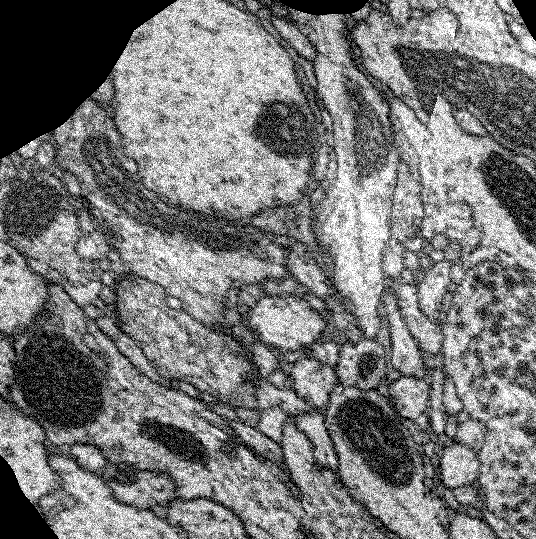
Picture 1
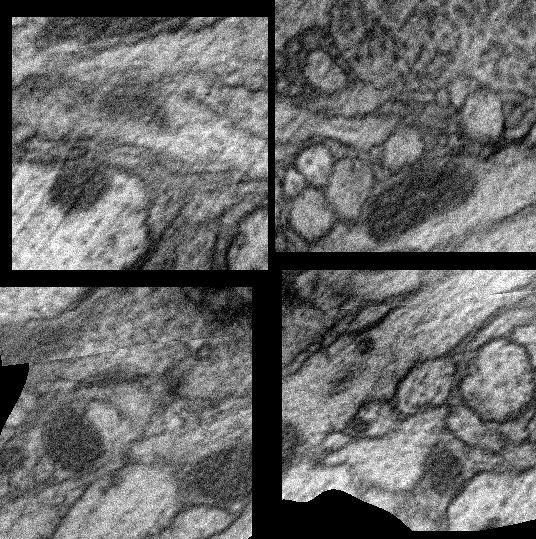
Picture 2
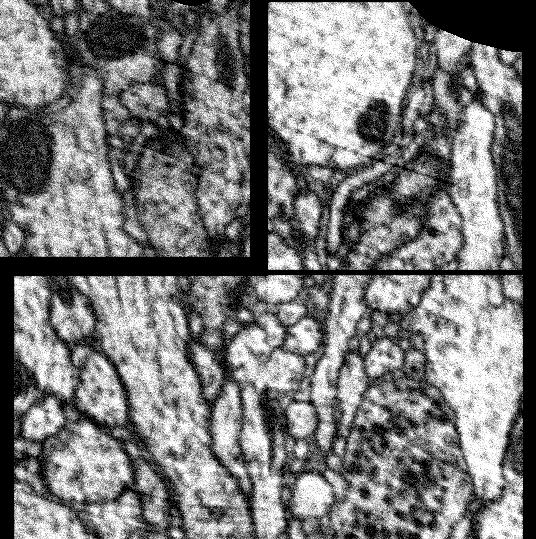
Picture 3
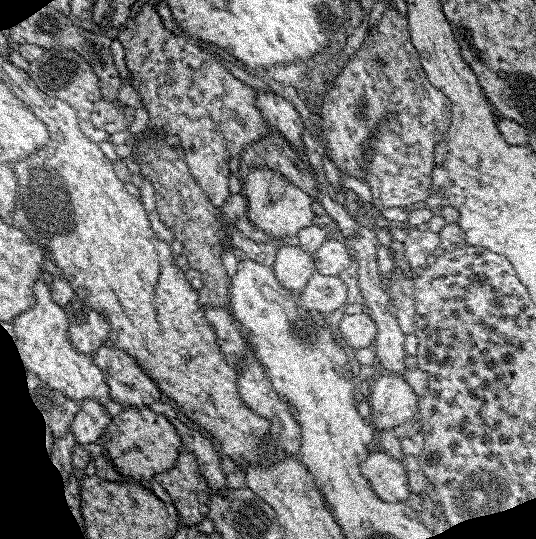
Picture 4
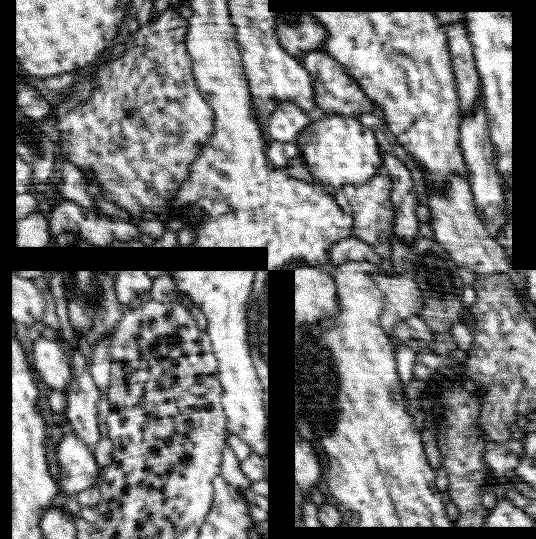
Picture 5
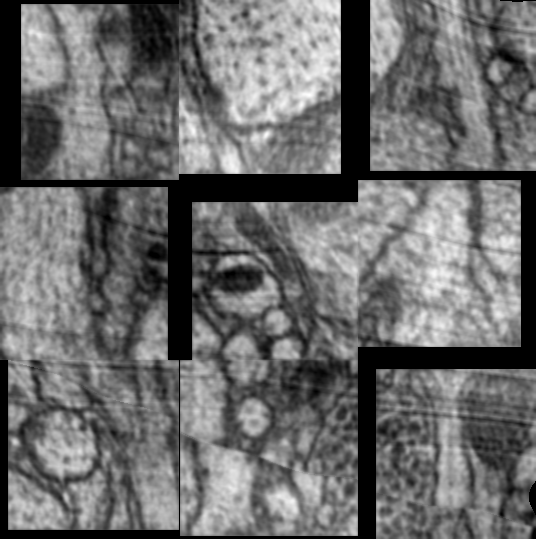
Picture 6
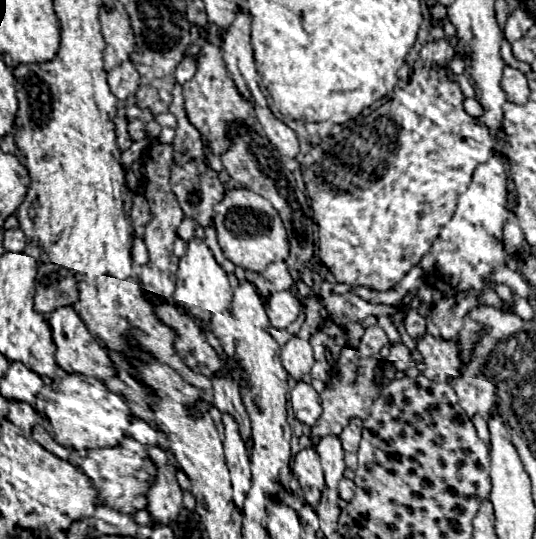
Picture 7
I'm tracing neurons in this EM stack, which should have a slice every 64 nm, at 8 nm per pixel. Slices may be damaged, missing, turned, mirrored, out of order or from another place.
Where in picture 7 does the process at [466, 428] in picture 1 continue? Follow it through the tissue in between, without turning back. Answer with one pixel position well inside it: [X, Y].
[346, 489]

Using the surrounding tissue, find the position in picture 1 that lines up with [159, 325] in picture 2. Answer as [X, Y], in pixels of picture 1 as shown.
[187, 282]

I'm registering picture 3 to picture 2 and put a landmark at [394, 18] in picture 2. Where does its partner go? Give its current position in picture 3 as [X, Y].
[413, 442]

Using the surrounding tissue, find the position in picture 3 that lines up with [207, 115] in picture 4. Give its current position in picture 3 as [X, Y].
[238, 164]

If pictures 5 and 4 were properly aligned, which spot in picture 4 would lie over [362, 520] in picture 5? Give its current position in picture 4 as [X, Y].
[92, 295]

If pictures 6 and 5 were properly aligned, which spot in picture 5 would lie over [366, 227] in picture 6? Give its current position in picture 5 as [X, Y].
[175, 151]

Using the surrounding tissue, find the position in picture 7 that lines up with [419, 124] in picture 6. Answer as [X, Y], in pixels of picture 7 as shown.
[438, 101]

